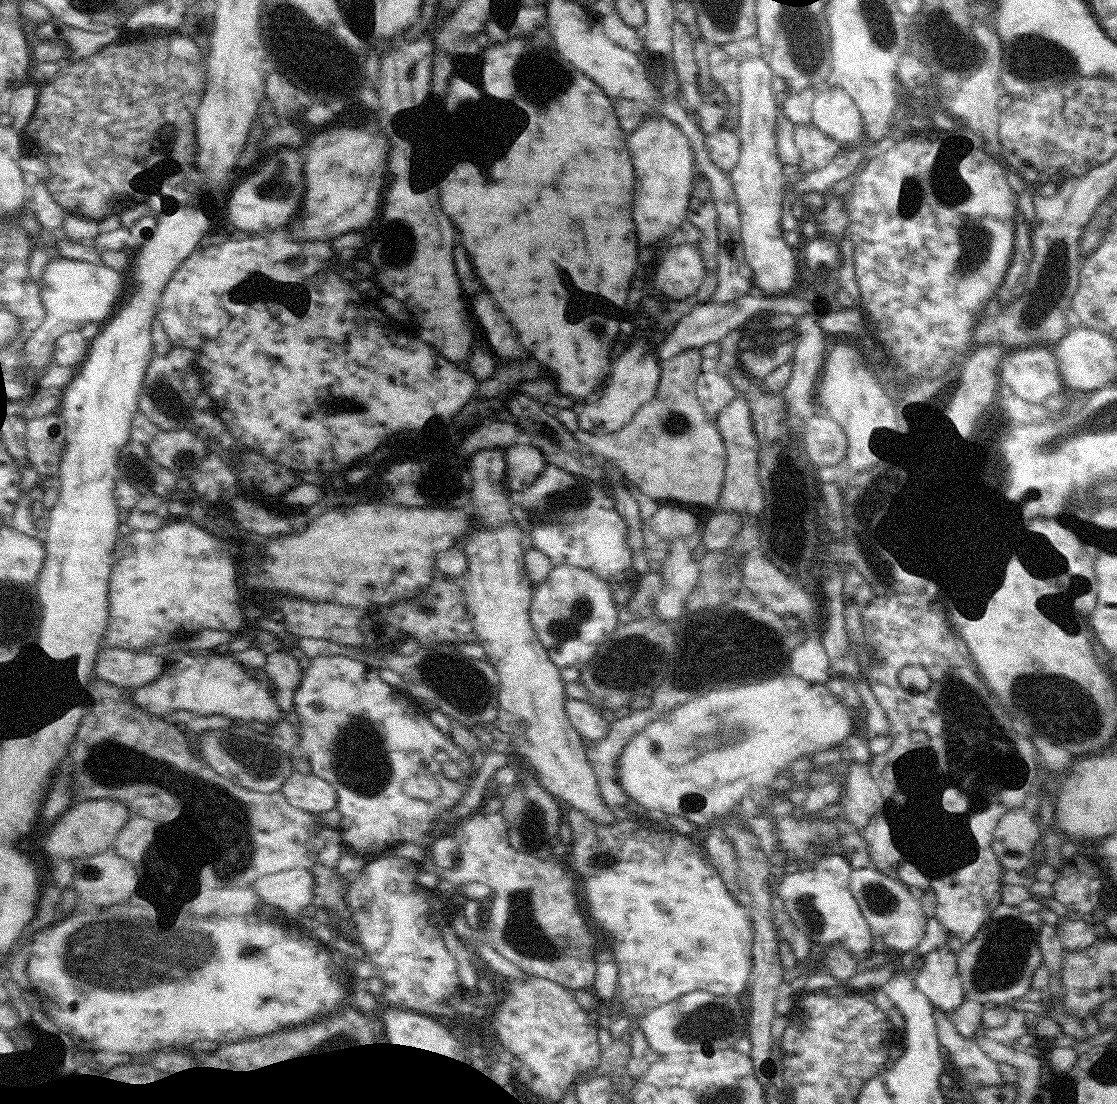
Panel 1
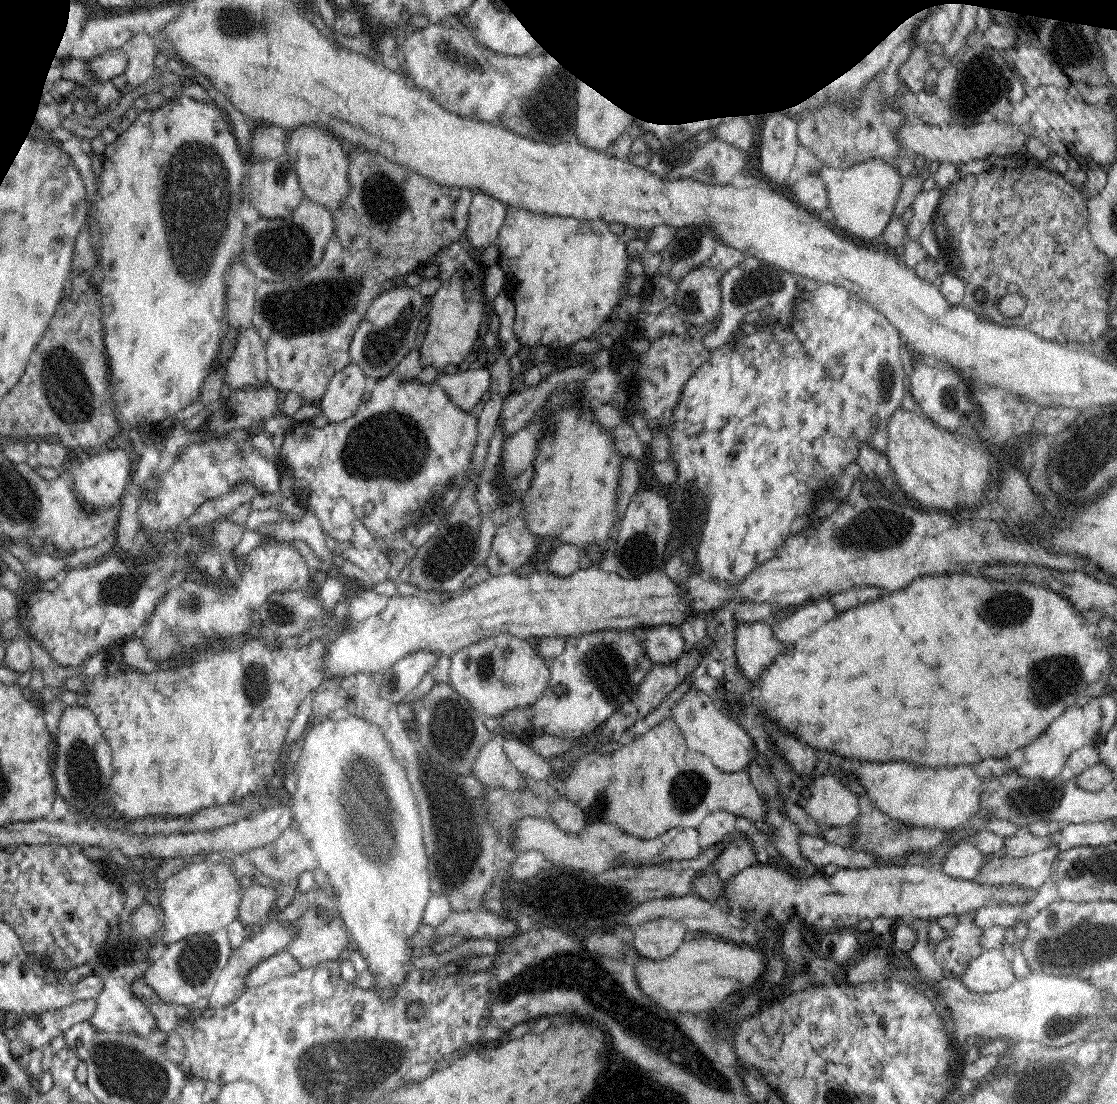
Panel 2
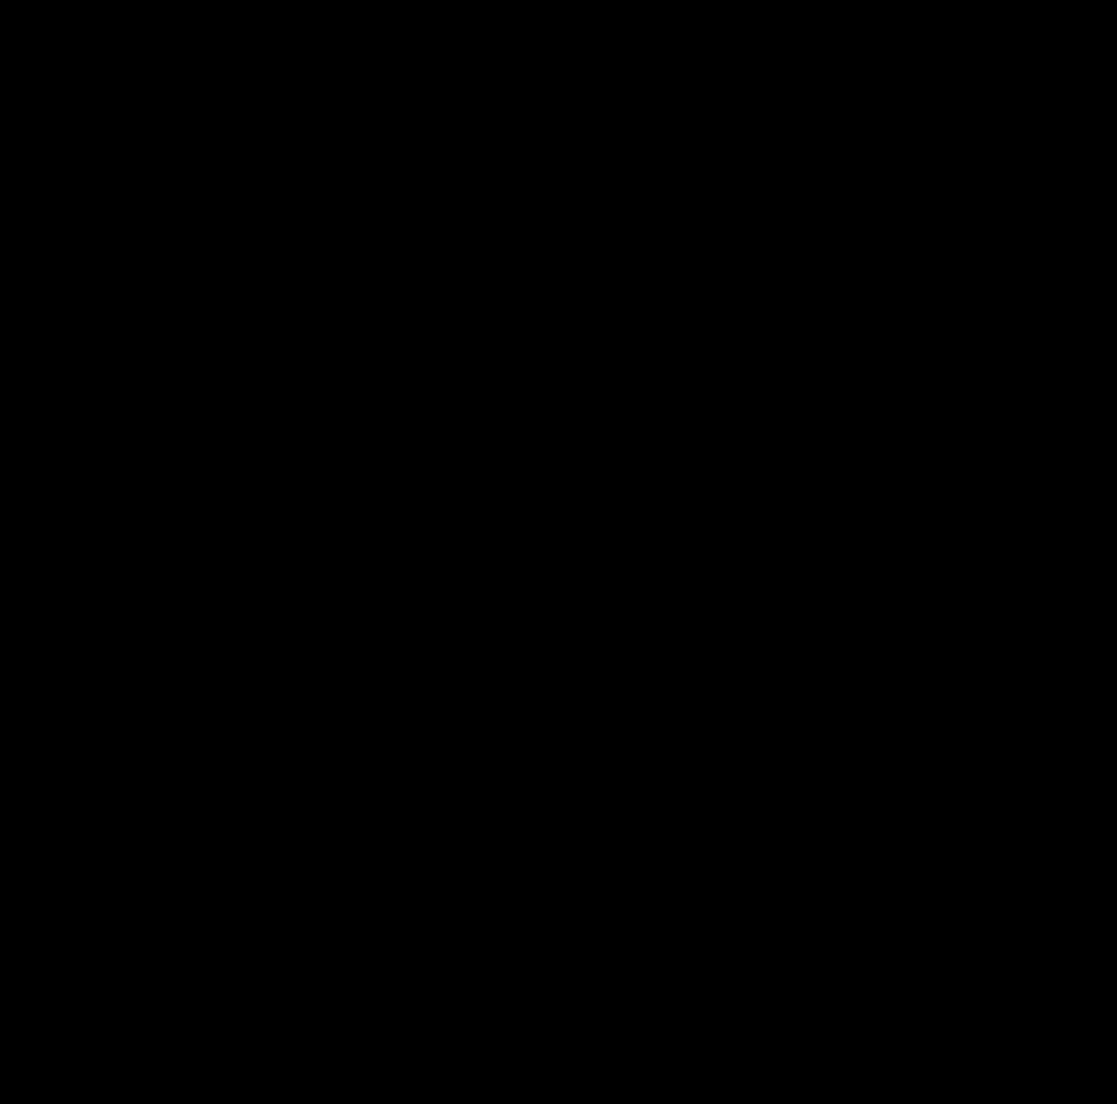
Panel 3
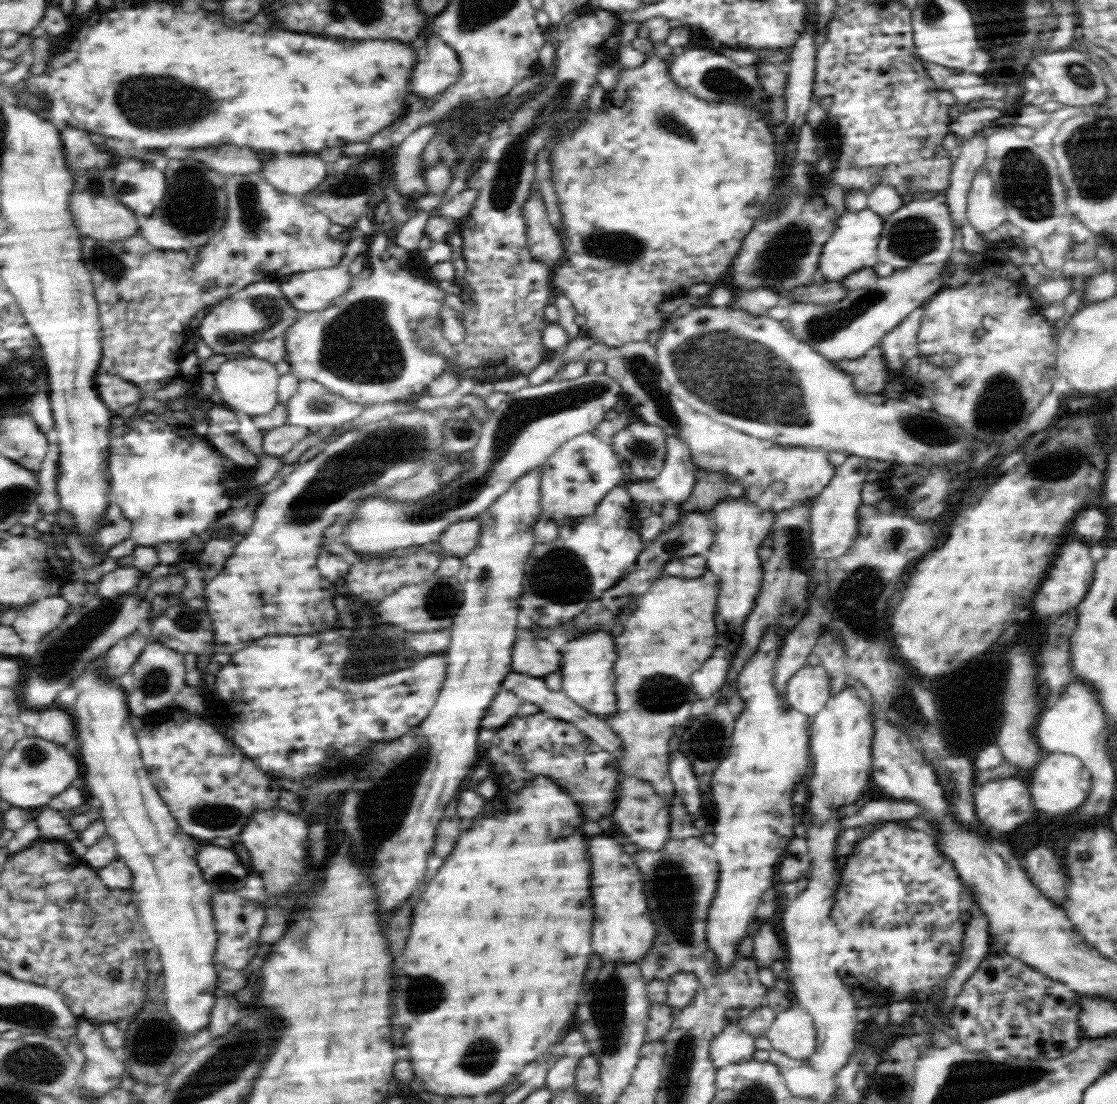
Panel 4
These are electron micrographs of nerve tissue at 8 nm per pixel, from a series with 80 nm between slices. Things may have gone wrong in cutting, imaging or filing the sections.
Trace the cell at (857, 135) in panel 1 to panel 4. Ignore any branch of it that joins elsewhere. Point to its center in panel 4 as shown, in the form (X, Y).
(792, 1032)

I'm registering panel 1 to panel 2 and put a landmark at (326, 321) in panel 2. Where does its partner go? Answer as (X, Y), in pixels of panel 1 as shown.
(233, 816)

